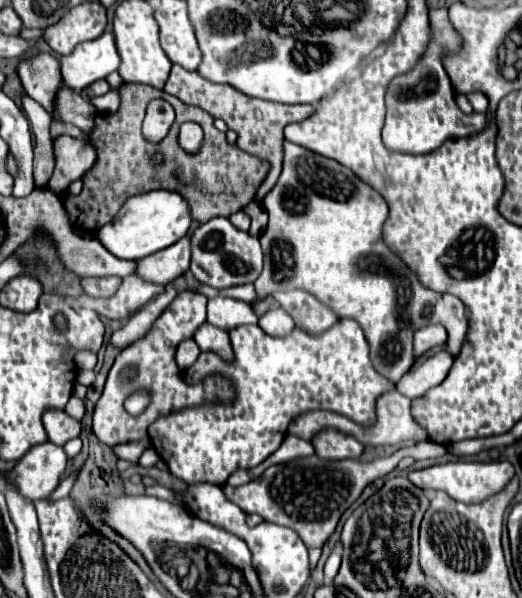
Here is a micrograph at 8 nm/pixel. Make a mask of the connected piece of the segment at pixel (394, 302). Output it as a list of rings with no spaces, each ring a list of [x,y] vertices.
[[[285,140],[283,172],[263,204],[269,222],[261,234],[265,254],[261,284],[267,284],[267,292],[299,288],[317,296],[337,318],[357,320],[371,346],[373,366],[391,382],[397,382],[411,368],[411,356],[415,362],[429,348],[443,346],[448,337],[445,330],[449,330],[453,350],[461,350],[467,334],[461,300],[423,288],[415,274],[385,246],[381,230],[387,202],[369,184],[359,182],[349,168]]]

